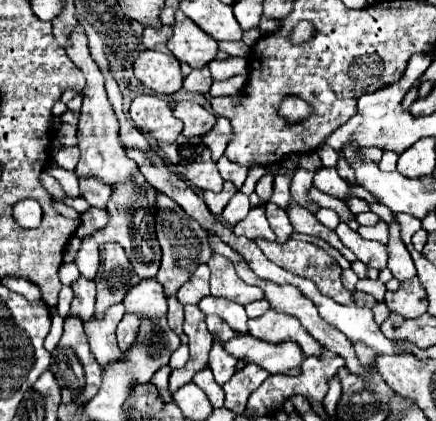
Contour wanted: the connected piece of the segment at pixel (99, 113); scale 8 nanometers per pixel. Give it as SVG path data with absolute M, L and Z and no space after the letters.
M77 25L77 29L71 33L71 39L67 43L67 55L71 57L71 61L85 73L87 77L87 85L85 85L85 91L83 91L83 107L81 107L81 119L79 119L79 151L81 151L81 157L79 157L79 163L75 167L75 175L77 177L95 177L99 179L101 183L105 183L107 187L115 189L119 183L127 183L127 181L133 181L133 173L139 169L137 163L133 159L127 157L121 141L119 141L119 123L117 123L117 117L111 109L111 103L107 99L107 93L105 93L105 81L103 81L103 75L99 71L99 67L95 65L95 61L91 59L89 55L89 47L87 47L87 35L83 31L83 27Z

